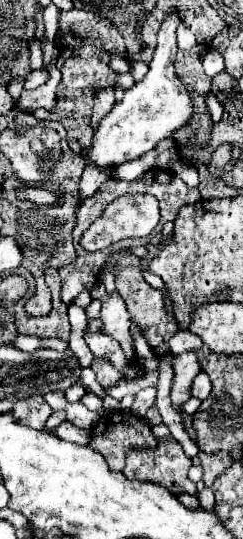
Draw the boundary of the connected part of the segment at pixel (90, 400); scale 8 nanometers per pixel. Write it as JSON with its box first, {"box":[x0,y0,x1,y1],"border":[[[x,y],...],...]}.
{"box":[81,391,103,411],"border":[[[87,391],[83,397],[81,397],[81,403],[89,409],[89,411],[101,411],[103,409],[103,403],[101,403],[101,399],[95,395],[95,393],[91,393],[91,391]]]}

